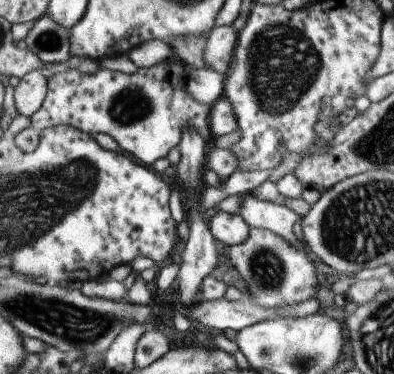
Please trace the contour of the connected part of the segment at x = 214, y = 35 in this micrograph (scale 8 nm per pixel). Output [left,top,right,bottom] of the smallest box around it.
[203,25,237,74]

